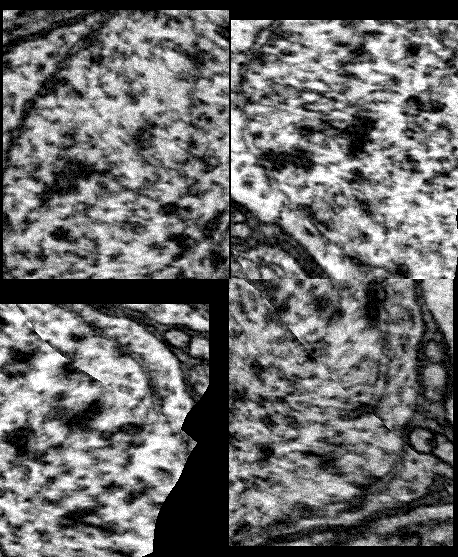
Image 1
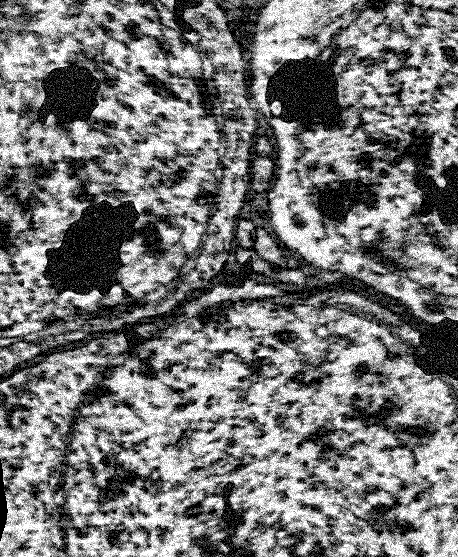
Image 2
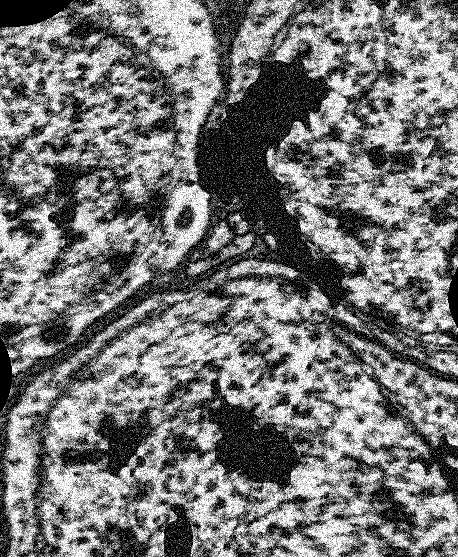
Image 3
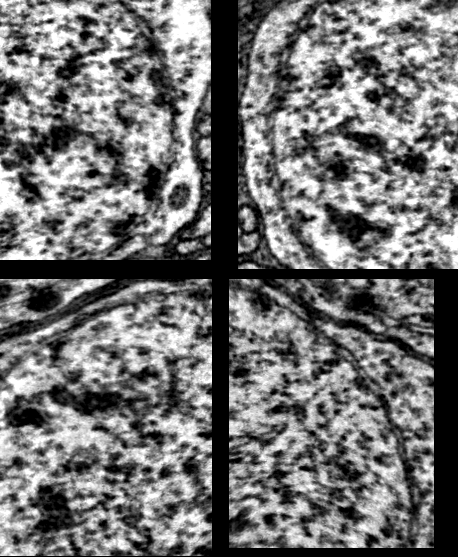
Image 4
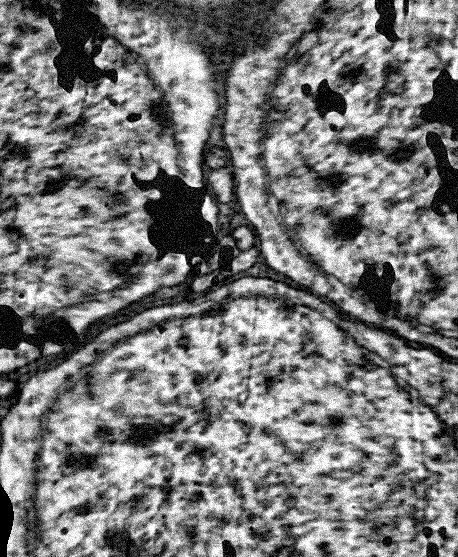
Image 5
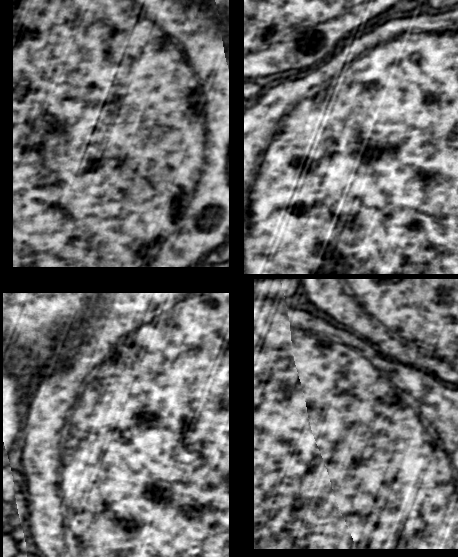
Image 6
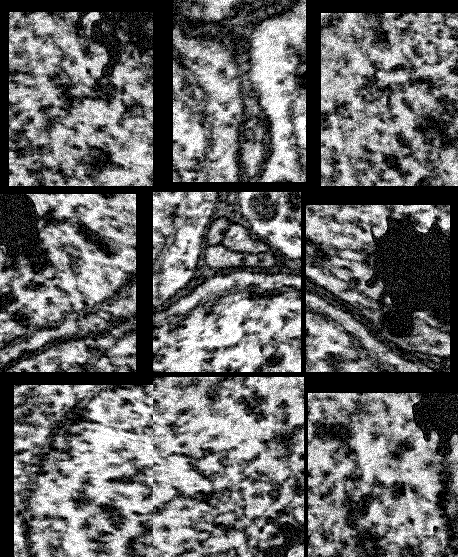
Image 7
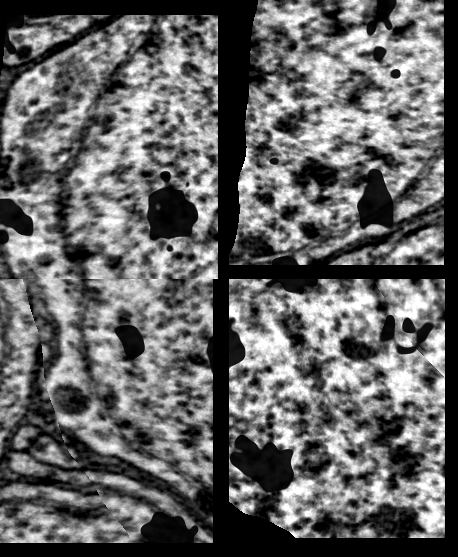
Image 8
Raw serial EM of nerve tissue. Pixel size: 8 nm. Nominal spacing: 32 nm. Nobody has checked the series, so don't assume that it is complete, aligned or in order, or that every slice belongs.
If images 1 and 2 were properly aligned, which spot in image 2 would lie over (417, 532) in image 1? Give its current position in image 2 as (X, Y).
(214, 314)

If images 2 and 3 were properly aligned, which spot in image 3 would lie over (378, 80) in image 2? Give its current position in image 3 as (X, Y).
(94, 103)

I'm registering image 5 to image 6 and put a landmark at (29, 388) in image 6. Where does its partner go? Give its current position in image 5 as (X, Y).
(222, 66)

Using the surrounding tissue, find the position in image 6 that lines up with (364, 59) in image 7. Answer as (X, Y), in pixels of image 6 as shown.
(128, 76)

